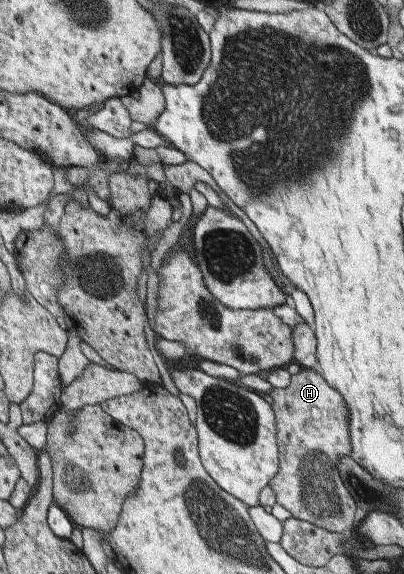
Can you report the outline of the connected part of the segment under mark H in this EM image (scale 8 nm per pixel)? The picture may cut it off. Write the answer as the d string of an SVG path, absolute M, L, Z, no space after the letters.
M302 368L291 377L287 388L269 392L278 417L278 441L281 452L281 470L271 482L276 502L286 507L292 516L310 522L334 533L350 533L356 529L361 512L348 486L343 486L337 474L337 458L351 454L349 444L348 408L342 393L335 389L317 368Z

